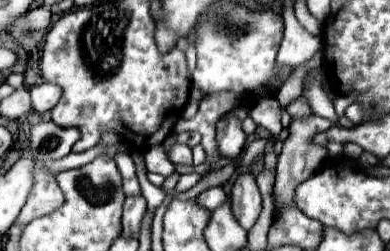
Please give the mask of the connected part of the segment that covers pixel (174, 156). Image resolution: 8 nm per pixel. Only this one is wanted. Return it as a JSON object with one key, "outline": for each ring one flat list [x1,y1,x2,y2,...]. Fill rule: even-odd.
{"outline":[[175,143,173,149,169,151,169,159,171,163,175,165,191,165,191,147,187,145,181,145,181,143]]}

